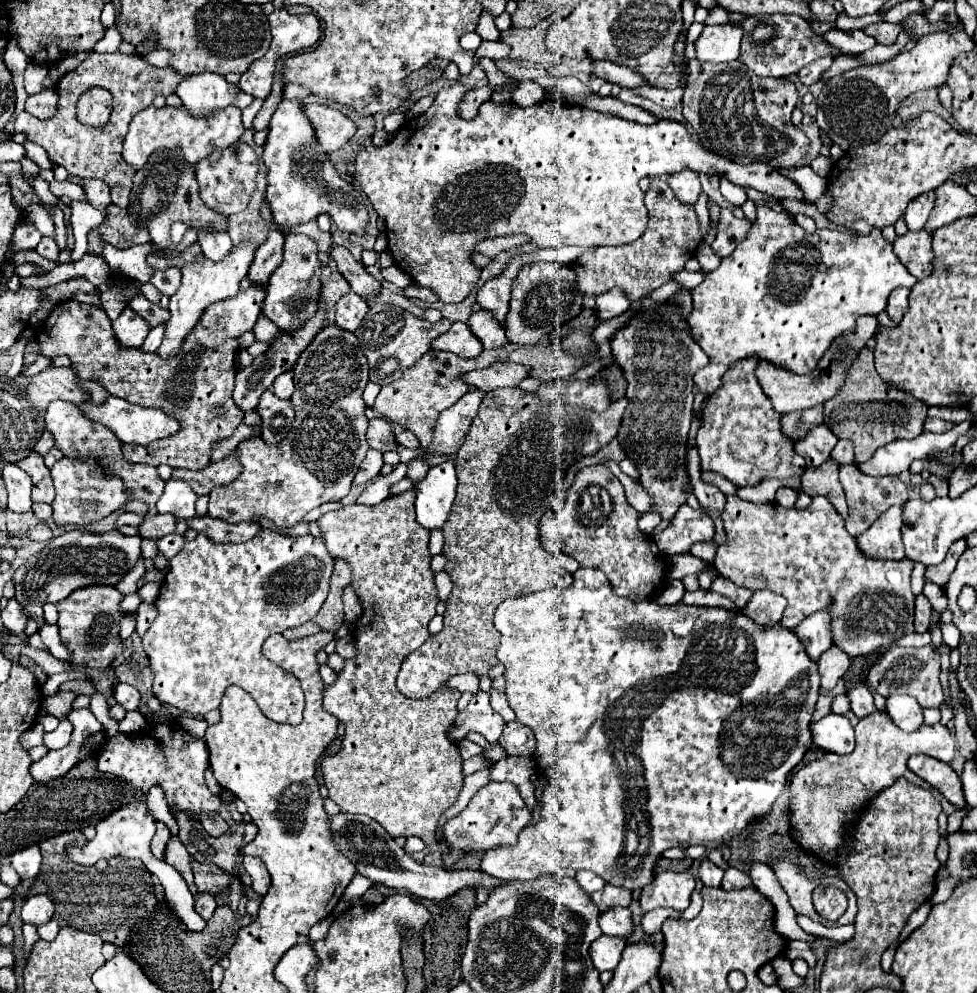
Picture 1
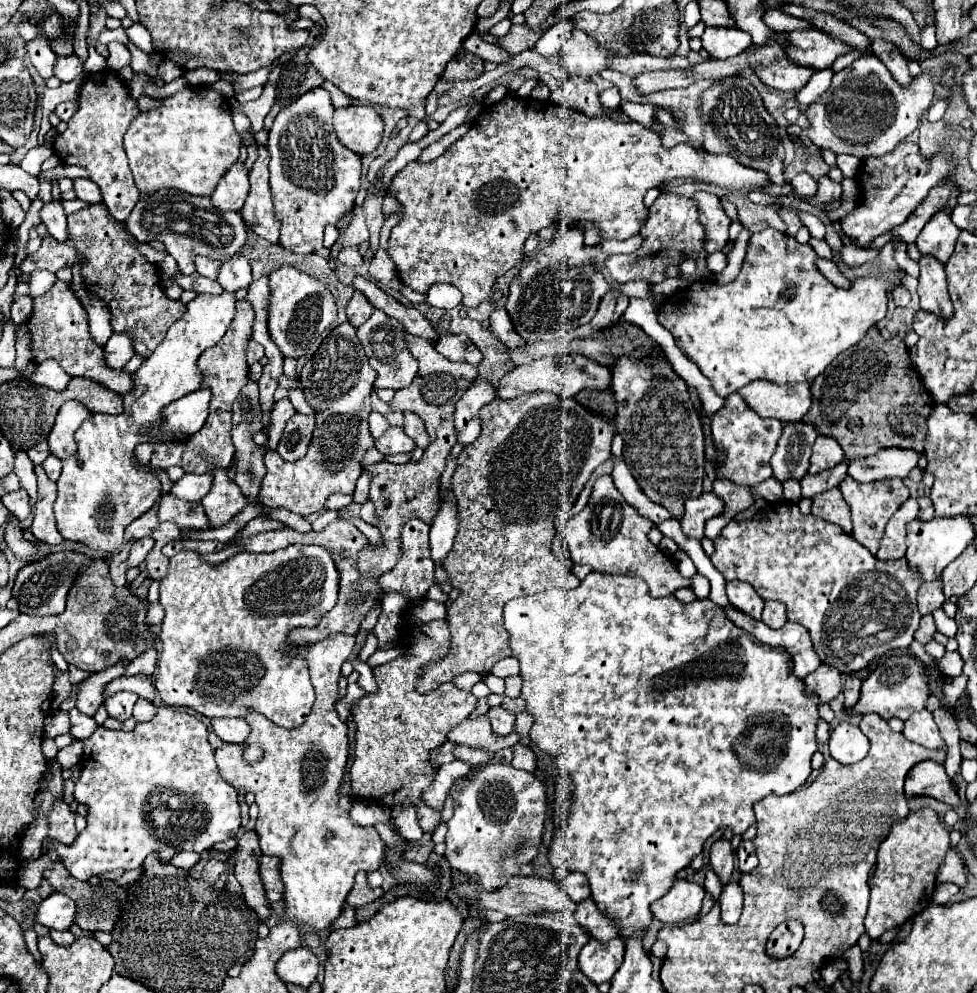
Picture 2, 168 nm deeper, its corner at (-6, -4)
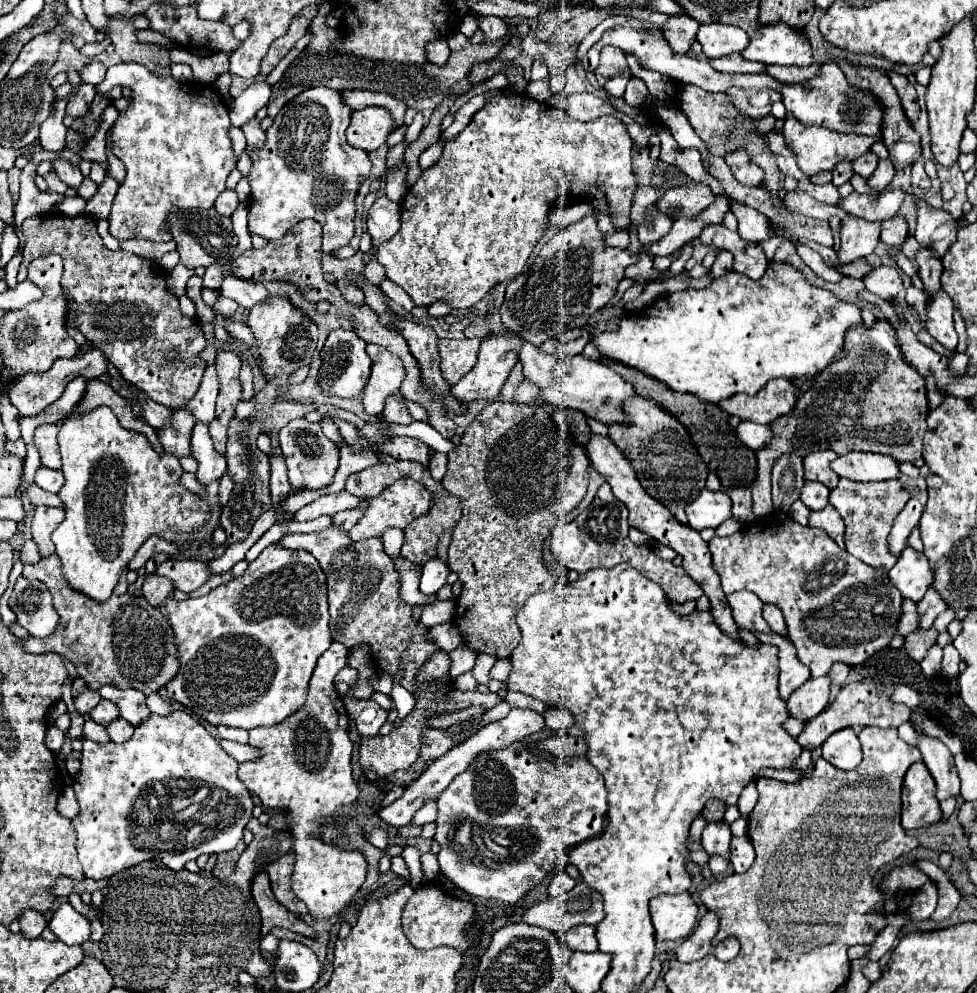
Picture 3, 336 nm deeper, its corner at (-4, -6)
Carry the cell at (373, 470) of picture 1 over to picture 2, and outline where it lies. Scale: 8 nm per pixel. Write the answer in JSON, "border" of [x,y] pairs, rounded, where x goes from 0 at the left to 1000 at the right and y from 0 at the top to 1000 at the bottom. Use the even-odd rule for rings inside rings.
{"border":[[[374,474],[367,482],[365,482],[365,490],[363,490],[363,496],[361,496],[361,503],[365,507],[374,507],[378,503],[378,486],[380,486],[380,478]]]}

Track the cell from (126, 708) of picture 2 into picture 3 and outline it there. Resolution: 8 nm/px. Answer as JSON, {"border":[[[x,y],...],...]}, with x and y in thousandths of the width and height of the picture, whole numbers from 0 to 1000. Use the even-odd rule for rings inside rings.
{"border":[[[103,704],[103,706],[99,708],[99,712],[95,712],[95,714],[93,714],[91,722],[93,722],[97,728],[101,728],[101,730],[110,732],[116,724],[120,724],[120,722],[122,722],[122,718],[120,718],[120,712],[118,712],[114,706]]]}

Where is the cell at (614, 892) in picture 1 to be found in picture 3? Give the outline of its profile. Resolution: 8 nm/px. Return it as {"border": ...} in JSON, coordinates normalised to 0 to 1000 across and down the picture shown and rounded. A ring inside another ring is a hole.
{"border":[[[591,932],[589,936],[582,936],[574,942],[574,948],[582,958],[611,958],[609,934],[605,932]]]}

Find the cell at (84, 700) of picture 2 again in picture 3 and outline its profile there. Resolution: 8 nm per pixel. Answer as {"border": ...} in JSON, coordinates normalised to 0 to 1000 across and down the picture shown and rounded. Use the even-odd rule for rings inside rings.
{"border":[[[89,692],[89,696],[83,698],[83,700],[77,704],[77,712],[81,714],[83,720],[89,720],[89,718],[91,718],[99,708],[101,708],[101,704],[103,704],[101,696],[95,696],[95,694]]]}

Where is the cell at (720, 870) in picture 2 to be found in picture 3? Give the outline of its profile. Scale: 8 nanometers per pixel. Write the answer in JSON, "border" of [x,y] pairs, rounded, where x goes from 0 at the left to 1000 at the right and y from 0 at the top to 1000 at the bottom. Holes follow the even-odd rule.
{"border":[[[734,827],[734,829],[726,829],[720,835],[720,855],[726,861],[738,861],[738,863],[746,863],[746,849],[748,849],[748,835],[746,829],[742,827]]]}

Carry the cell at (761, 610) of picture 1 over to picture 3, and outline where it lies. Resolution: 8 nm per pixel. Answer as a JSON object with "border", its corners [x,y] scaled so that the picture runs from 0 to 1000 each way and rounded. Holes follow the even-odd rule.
{"border":[[[781,609],[781,621],[789,629],[789,633],[793,633],[793,637],[799,637],[799,639],[806,637],[801,617],[799,617],[799,613],[795,609]]]}

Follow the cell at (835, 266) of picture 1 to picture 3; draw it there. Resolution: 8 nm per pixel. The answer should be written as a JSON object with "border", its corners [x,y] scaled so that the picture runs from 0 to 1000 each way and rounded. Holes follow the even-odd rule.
{"border":[[[787,265],[787,271],[785,275],[777,281],[777,283],[769,283],[765,277],[758,277],[758,275],[752,275],[752,273],[746,273],[742,275],[740,279],[734,279],[726,289],[722,291],[703,291],[703,293],[693,293],[693,295],[683,295],[679,299],[675,299],[668,307],[664,307],[662,311],[656,311],[656,313],[644,313],[640,315],[634,325],[632,325],[632,331],[629,333],[605,333],[603,335],[603,345],[607,345],[613,353],[613,358],[617,362],[623,362],[623,364],[632,364],[632,366],[638,366],[642,370],[648,370],[677,386],[681,386],[685,392],[689,394],[695,394],[695,396],[707,396],[707,398],[713,398],[718,404],[724,404],[724,406],[736,406],[744,400],[750,400],[754,396],[765,396],[765,398],[771,398],[775,396],[777,392],[781,392],[781,388],[787,384],[787,382],[793,382],[793,380],[803,380],[803,382],[812,382],[812,380],[832,380],[834,376],[842,374],[846,370],[846,366],[855,360],[855,355],[863,349],[863,337],[865,333],[871,329],[871,327],[881,327],[883,321],[881,321],[881,313],[877,307],[873,305],[865,305],[865,303],[859,303],[855,301],[853,295],[849,293],[842,293],[842,291],[836,291],[836,289],[830,289],[824,279],[820,277],[820,273],[816,273],[814,269],[810,267],[803,267],[803,265]]]}

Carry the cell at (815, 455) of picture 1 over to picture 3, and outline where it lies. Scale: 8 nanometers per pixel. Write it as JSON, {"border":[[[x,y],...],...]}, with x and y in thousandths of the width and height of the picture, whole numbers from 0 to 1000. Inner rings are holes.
{"border":[[[842,454],[842,456],[830,456],[830,460],[822,462],[822,470],[824,470],[824,484],[838,484],[849,492],[857,490],[857,476],[851,474],[849,466],[857,462],[857,456],[851,454]]]}

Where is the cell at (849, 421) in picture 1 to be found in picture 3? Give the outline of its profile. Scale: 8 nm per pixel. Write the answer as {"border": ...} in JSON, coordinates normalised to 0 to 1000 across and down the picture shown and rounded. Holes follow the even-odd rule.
{"border":[[[896,323],[892,329],[877,327],[867,331],[865,351],[867,360],[846,370],[814,410],[787,428],[791,442],[775,456],[777,480],[773,492],[769,492],[771,517],[775,521],[785,521],[791,515],[789,472],[808,454],[820,462],[842,452],[853,452],[857,458],[867,458],[869,454],[902,456],[918,464],[937,464],[943,460],[943,442],[951,416],[947,384],[924,364],[912,325]]]}

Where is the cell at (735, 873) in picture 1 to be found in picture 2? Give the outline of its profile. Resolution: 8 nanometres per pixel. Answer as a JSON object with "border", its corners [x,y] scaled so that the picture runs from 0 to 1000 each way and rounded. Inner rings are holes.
{"border":[[[746,889],[740,893],[740,899],[736,903],[738,909],[738,927],[740,930],[754,930],[758,921],[758,911],[760,911],[760,897],[756,889]]]}

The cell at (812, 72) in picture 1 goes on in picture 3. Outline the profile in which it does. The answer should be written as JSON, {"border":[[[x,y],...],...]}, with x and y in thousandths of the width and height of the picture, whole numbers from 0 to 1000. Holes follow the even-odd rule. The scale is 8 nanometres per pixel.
{"border":[[[756,53],[736,59],[726,59],[728,67],[736,74],[781,74],[783,65],[775,61],[763,61]]]}

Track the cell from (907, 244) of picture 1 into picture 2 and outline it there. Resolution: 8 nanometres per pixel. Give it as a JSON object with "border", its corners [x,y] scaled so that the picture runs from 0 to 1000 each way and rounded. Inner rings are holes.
{"border":[[[943,257],[941,267],[943,267],[943,277],[941,277],[943,309],[961,319],[975,317],[965,265],[961,265],[955,257]]]}

